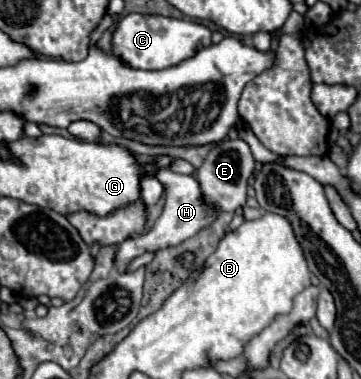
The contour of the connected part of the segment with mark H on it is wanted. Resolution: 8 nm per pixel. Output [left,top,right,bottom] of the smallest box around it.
[116,169,218,271]

